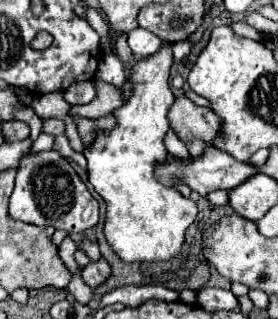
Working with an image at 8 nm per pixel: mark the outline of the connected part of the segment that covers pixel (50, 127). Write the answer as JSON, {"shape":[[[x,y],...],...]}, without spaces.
{"shape":[[[43,120],[43,128],[41,132],[45,134],[51,134],[51,136],[57,136],[61,132],[65,132],[65,124],[61,120]]]}

